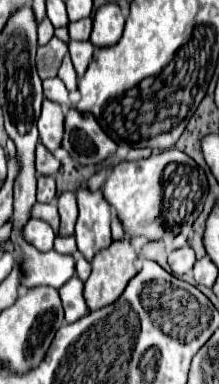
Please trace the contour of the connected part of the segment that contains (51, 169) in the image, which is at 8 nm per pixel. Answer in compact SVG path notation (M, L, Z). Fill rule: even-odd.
M43 143L37 145L35 153L35 169L39 175L55 175L59 171L59 161L53 157L53 153L45 151Z

